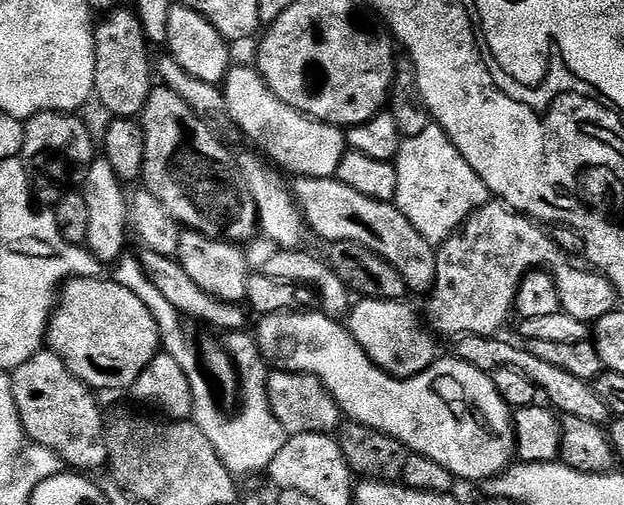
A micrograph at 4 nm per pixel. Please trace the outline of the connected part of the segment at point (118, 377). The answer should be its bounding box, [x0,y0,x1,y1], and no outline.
[47,276,162,392]

